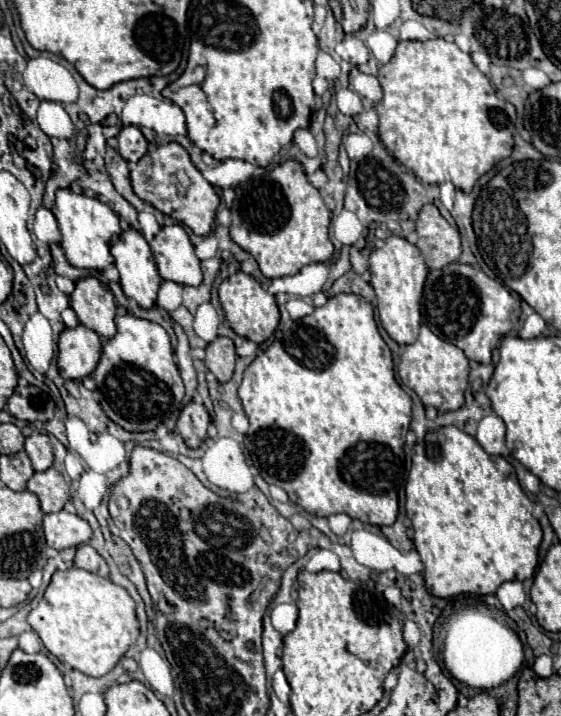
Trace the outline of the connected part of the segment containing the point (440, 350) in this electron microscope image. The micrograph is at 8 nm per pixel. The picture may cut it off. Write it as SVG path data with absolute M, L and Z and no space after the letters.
M420 326L420 334L414 344L408 344L398 366L402 384L412 388L424 406L434 406L440 412L458 410L464 404L464 390L468 386L468 358L460 348L440 340L428 326Z

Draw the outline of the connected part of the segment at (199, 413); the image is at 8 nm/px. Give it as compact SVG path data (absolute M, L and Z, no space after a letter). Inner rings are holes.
M190 402L180 410L178 416L178 432L184 438L184 442L190 448L200 446L206 440L206 428L210 425L210 416L208 410L198 404L198 402Z

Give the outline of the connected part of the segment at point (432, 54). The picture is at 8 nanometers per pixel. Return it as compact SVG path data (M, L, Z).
M444 38L424 42L400 40L392 60L382 66L382 78L378 70L378 80L384 90L384 98L374 106L380 118L378 136L386 148L394 152L394 158L410 168L422 182L452 182L456 188L470 192L484 172L498 160L510 156L516 132L516 110L496 94L488 76L484 76L474 66L470 54L462 52L454 42Z

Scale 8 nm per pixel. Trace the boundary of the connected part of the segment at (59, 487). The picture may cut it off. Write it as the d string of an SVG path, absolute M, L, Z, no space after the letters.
M54 468L34 472L34 476L28 480L28 490L38 496L42 512L46 514L60 512L68 502L68 484L62 478L62 474Z

